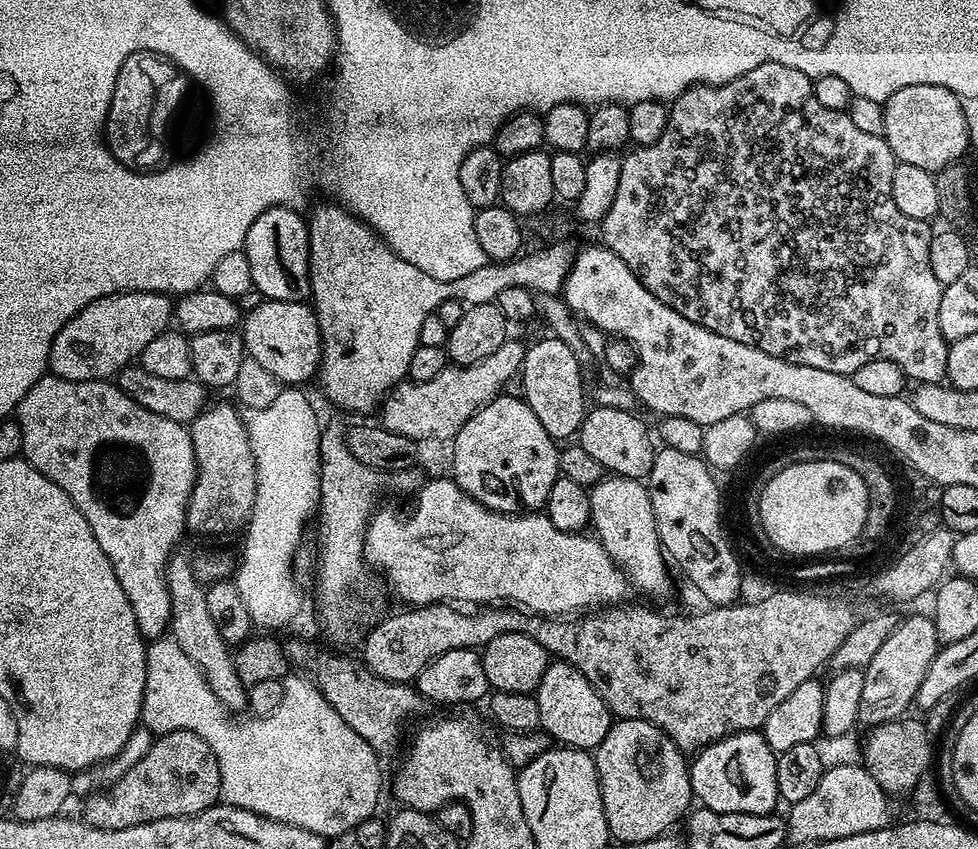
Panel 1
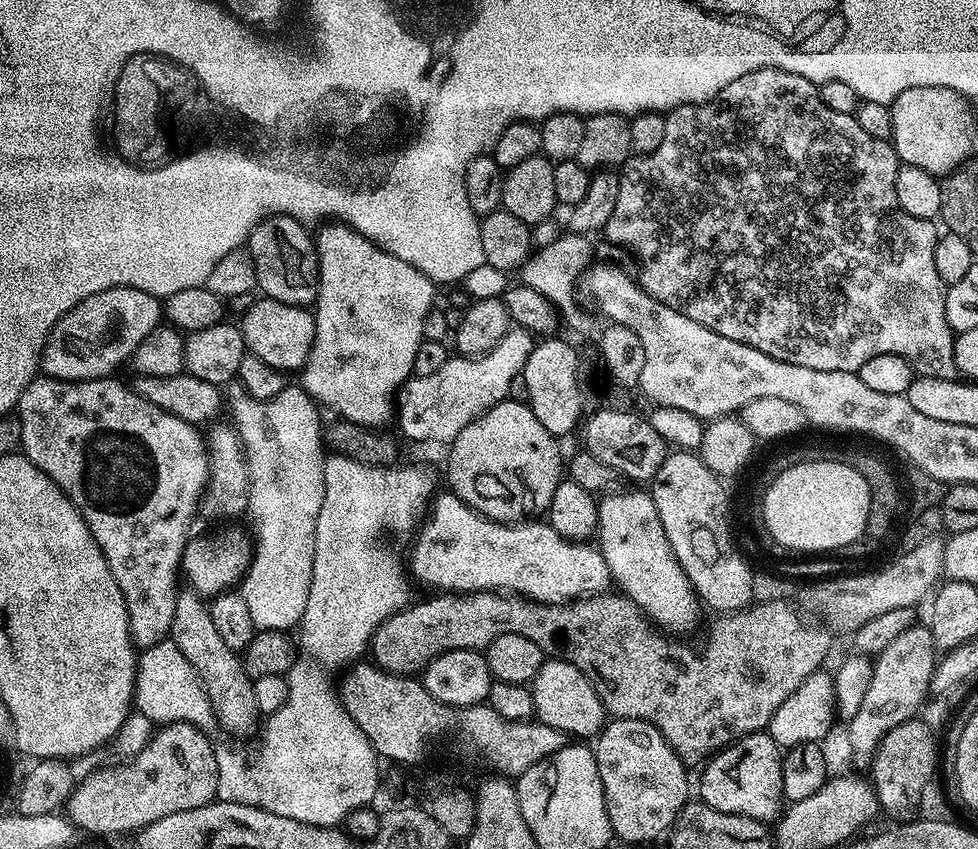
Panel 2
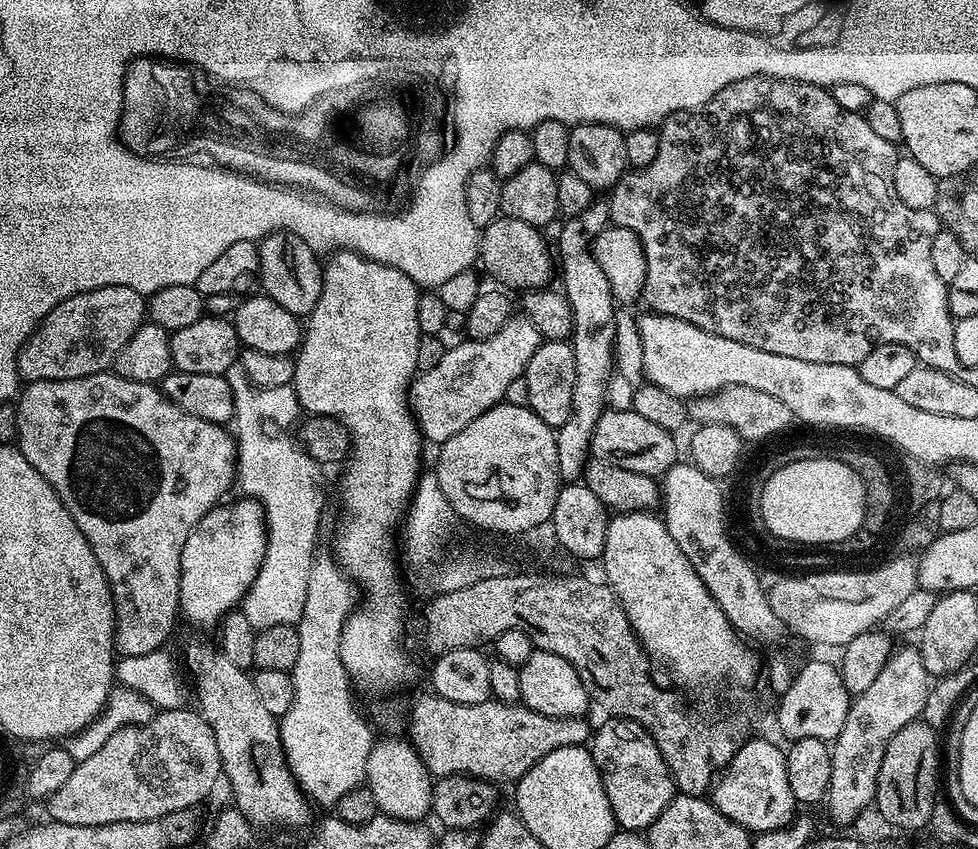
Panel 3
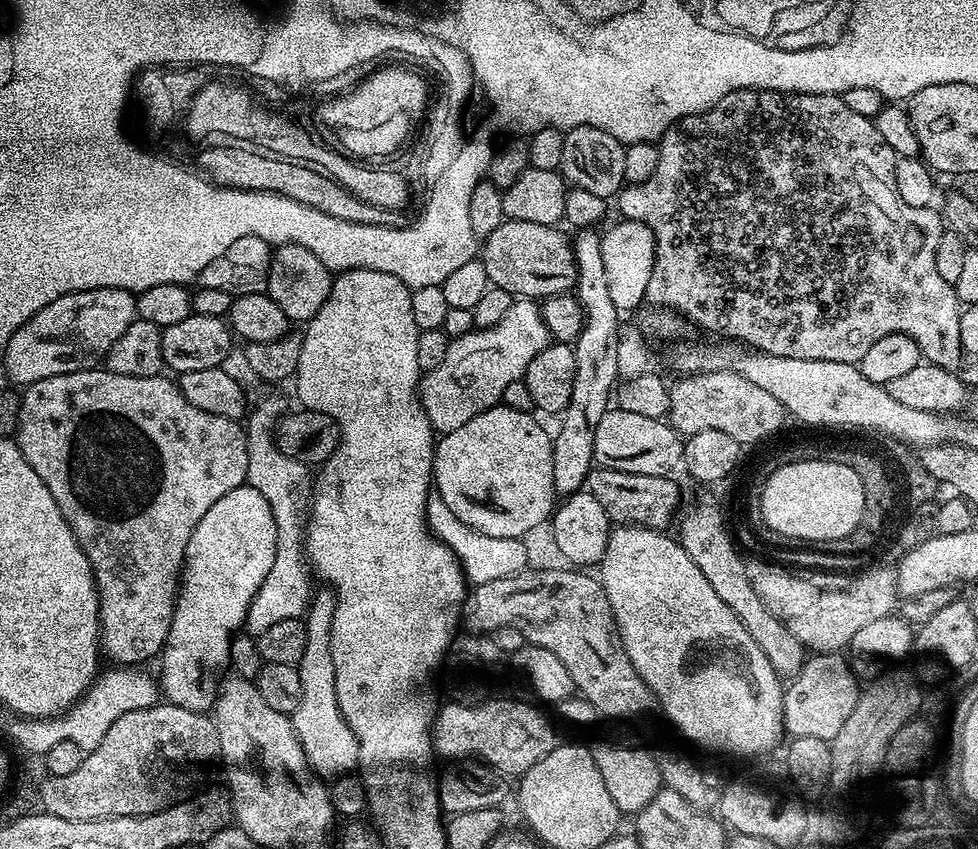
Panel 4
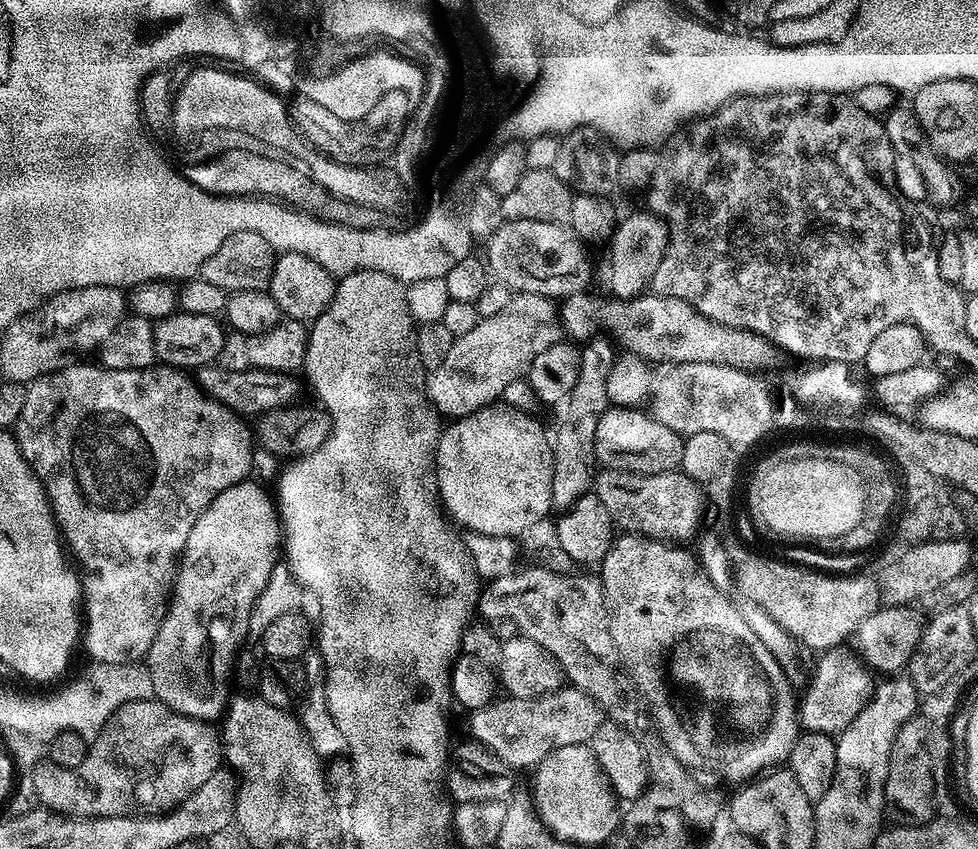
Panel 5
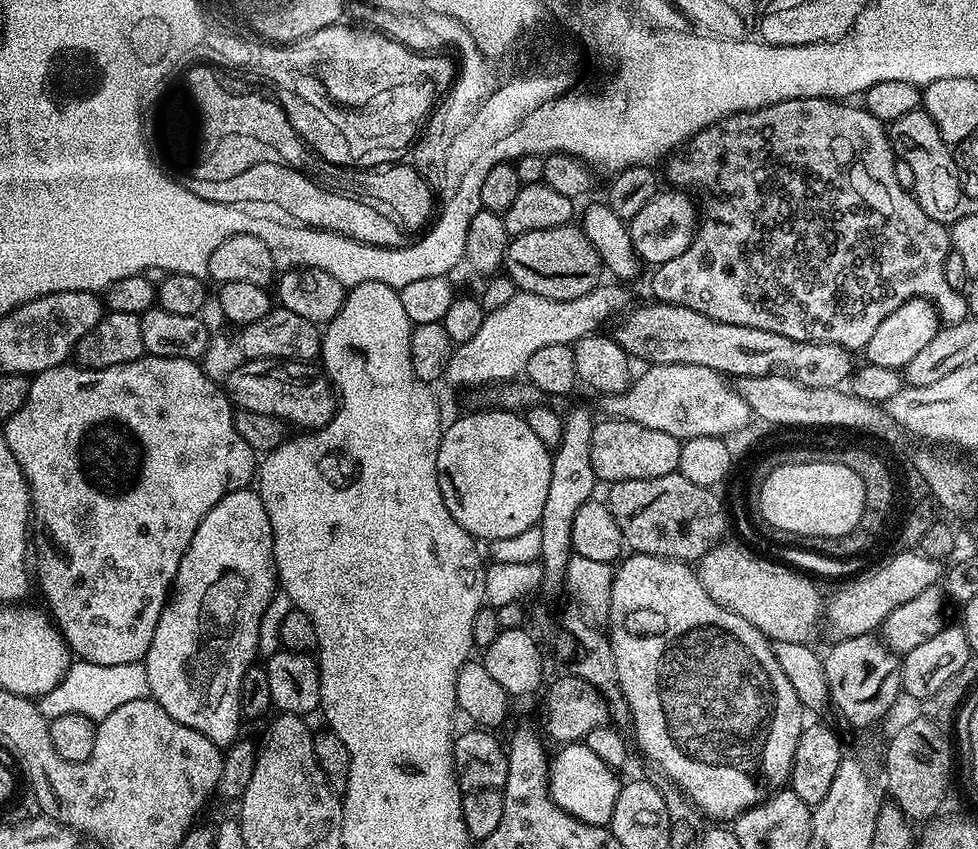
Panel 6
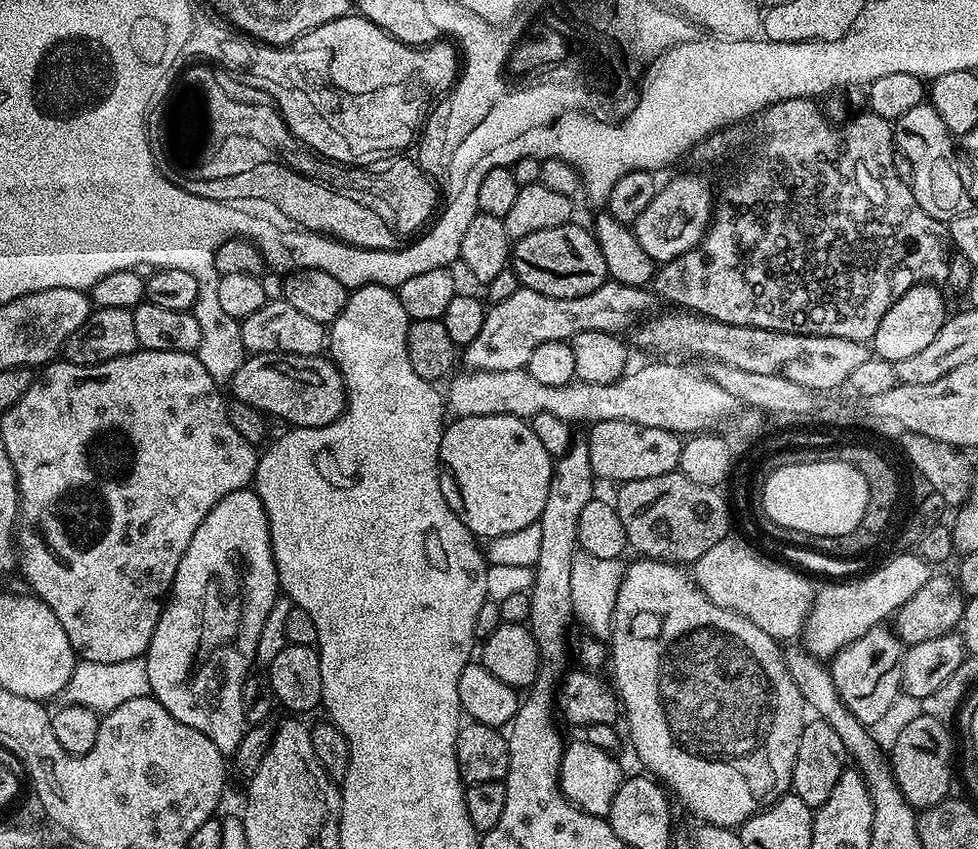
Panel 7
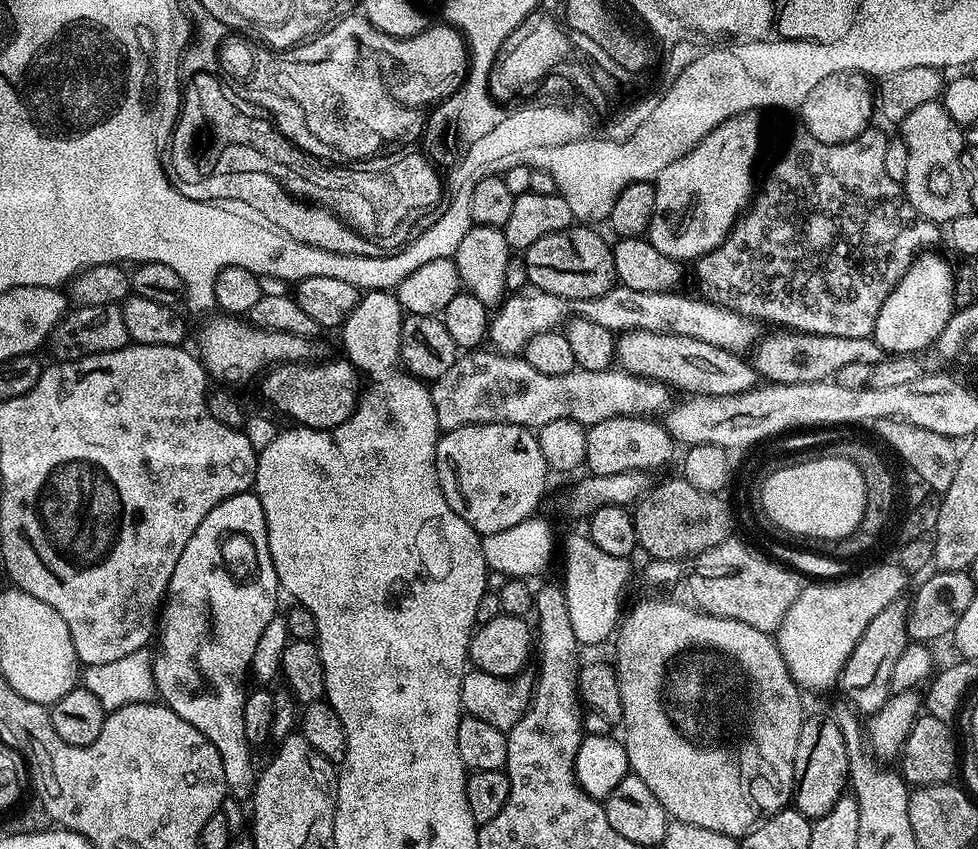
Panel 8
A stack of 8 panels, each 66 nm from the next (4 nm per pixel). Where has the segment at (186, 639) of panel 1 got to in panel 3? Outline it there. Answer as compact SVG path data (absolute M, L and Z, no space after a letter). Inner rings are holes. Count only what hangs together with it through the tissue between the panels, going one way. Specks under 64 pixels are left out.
M204 640L189 642L188 662L196 674L194 696L200 699L198 711L210 730L214 730L222 772L232 783L236 809L257 829L302 827L311 818L313 809L284 754L280 721L258 699L252 676L234 666L215 643L207 644Z

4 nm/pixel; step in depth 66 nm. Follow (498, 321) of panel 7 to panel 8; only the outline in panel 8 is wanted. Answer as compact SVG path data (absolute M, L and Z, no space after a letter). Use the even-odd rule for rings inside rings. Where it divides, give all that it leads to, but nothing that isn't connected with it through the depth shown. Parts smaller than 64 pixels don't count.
M614 286L606 294L589 300L563 300L558 298L558 294L546 294L534 287L513 292L495 309L488 326L488 340L496 352L515 356L523 353L525 346L535 336L557 331L569 317L598 322L598 326L606 326L606 330L614 334L650 331L662 335L681 335L737 354L745 353L745 349L750 348L758 338L757 325L753 321L729 308L709 304L703 298L683 296L680 290L643 292Z

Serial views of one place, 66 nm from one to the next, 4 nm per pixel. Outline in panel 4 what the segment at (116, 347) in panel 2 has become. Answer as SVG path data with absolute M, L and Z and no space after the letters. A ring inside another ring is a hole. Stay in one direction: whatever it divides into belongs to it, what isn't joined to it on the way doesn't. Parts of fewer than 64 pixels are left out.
M95 288L71 292L62 298L54 298L32 320L28 320L10 338L6 354L2 358L4 372L19 386L42 382L42 378L54 378L58 374L81 372L84 368L99 365L107 356L110 346L126 334L126 330L138 319L136 315L136 296L125 288Z

